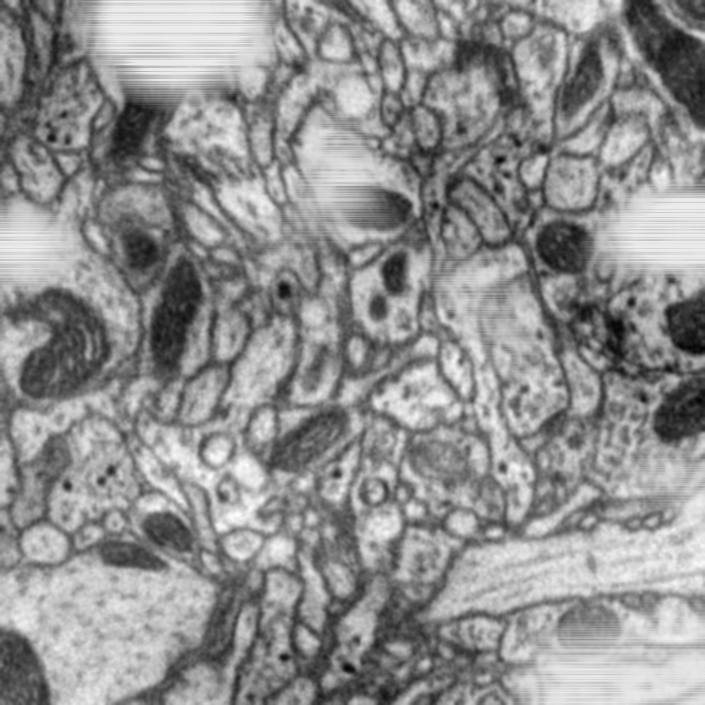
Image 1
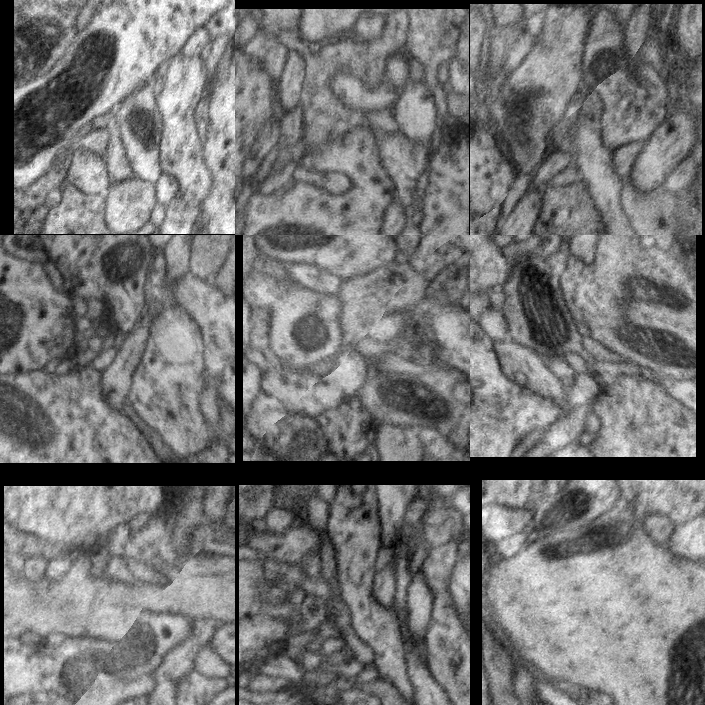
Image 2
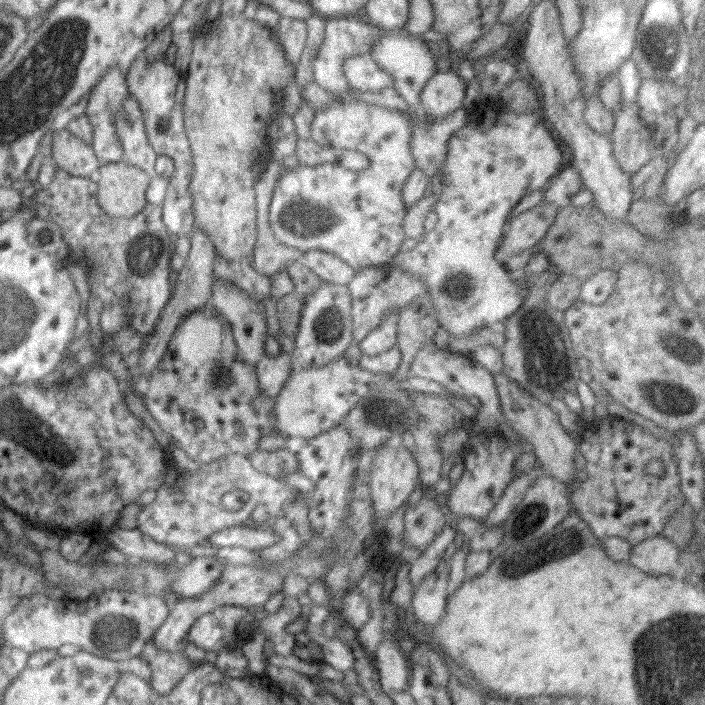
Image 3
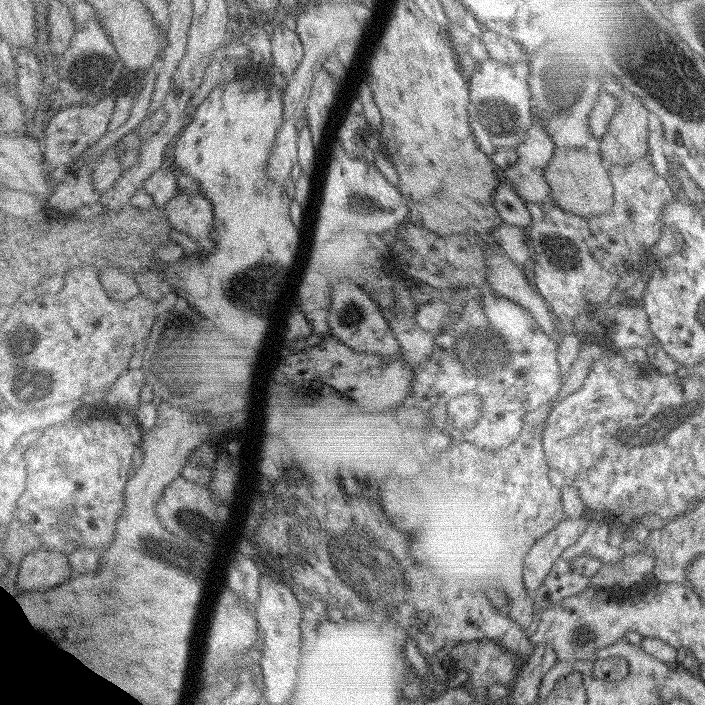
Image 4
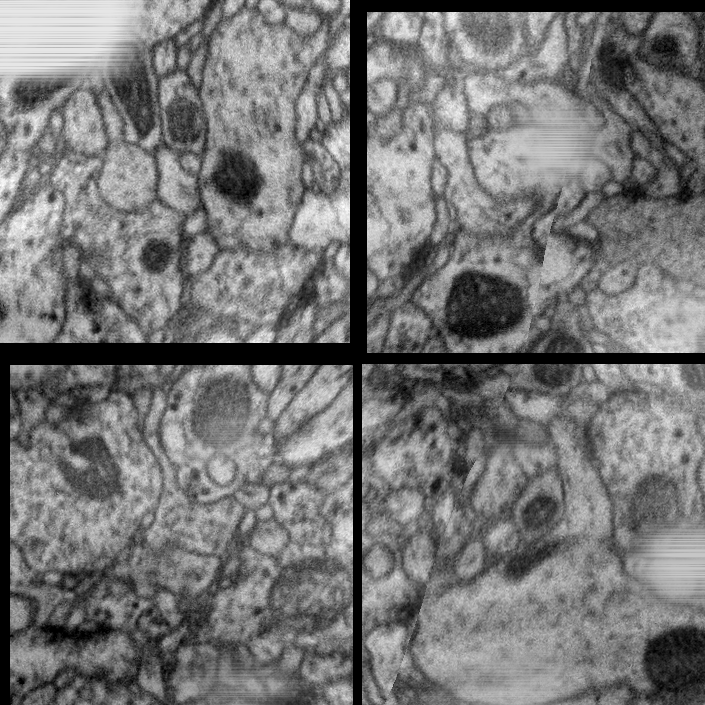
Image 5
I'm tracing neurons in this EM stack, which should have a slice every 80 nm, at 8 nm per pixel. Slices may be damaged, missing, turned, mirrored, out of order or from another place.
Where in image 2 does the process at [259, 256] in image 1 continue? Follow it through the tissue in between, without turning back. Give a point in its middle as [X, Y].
[371, 300]

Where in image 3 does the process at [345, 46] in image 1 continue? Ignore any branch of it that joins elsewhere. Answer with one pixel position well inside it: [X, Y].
[363, 74]

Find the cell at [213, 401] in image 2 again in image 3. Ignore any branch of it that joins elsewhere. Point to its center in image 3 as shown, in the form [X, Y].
[246, 316]

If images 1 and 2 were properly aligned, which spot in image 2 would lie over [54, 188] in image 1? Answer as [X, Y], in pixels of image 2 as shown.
[627, 187]

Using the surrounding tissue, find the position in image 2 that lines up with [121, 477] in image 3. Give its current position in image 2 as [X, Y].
[115, 494]

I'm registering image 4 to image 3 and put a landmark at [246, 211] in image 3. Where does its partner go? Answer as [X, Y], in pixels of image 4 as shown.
[420, 201]

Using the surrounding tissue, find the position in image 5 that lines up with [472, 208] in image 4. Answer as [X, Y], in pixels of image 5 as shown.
[233, 224]

